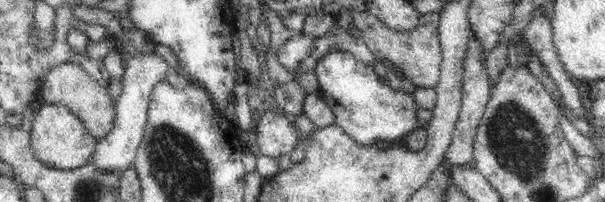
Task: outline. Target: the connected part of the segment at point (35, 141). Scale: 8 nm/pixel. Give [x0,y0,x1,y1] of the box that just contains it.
[30,101,98,170]

